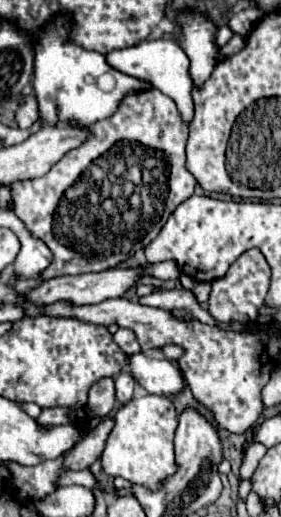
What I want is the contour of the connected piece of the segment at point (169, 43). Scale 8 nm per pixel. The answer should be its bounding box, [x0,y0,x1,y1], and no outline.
[107,36,193,122]

